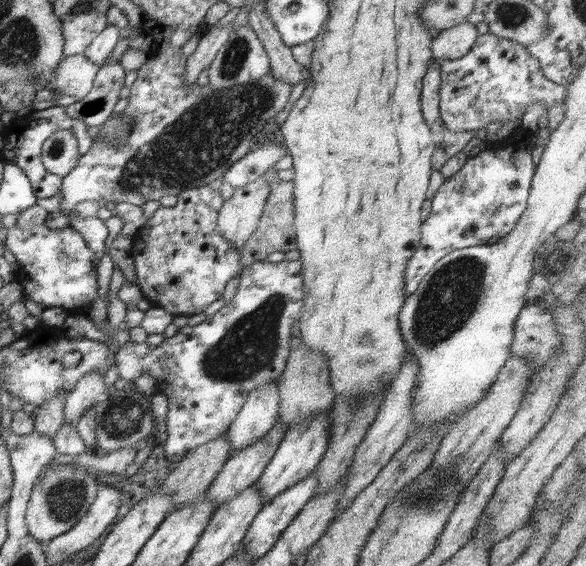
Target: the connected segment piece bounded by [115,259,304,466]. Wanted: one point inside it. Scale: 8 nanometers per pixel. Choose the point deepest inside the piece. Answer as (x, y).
(206, 371)

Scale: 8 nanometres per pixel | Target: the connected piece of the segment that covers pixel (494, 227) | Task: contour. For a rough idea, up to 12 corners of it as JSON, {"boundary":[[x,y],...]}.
{"boundary":[[535,132],[446,178],[404,290],[449,252],[504,238],[526,210]]}

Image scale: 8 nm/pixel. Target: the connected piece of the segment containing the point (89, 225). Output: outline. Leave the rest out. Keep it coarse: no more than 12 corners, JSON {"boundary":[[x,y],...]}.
{"boundary":[[60,210],[95,252],[103,257],[108,238],[105,220]]}

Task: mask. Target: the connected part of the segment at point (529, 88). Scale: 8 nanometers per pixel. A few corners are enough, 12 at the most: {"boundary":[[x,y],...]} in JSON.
{"boundary":[[488,32],[439,66],[447,130],[482,134],[554,106],[564,85]]}

